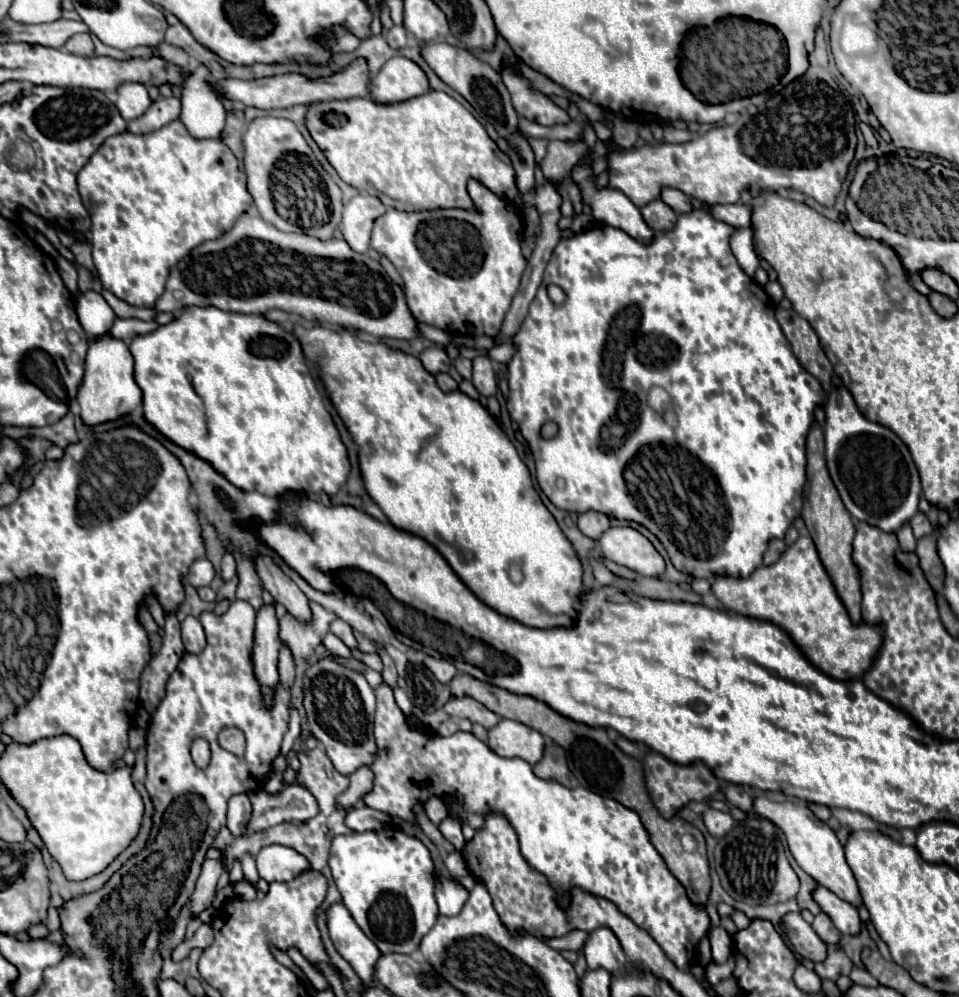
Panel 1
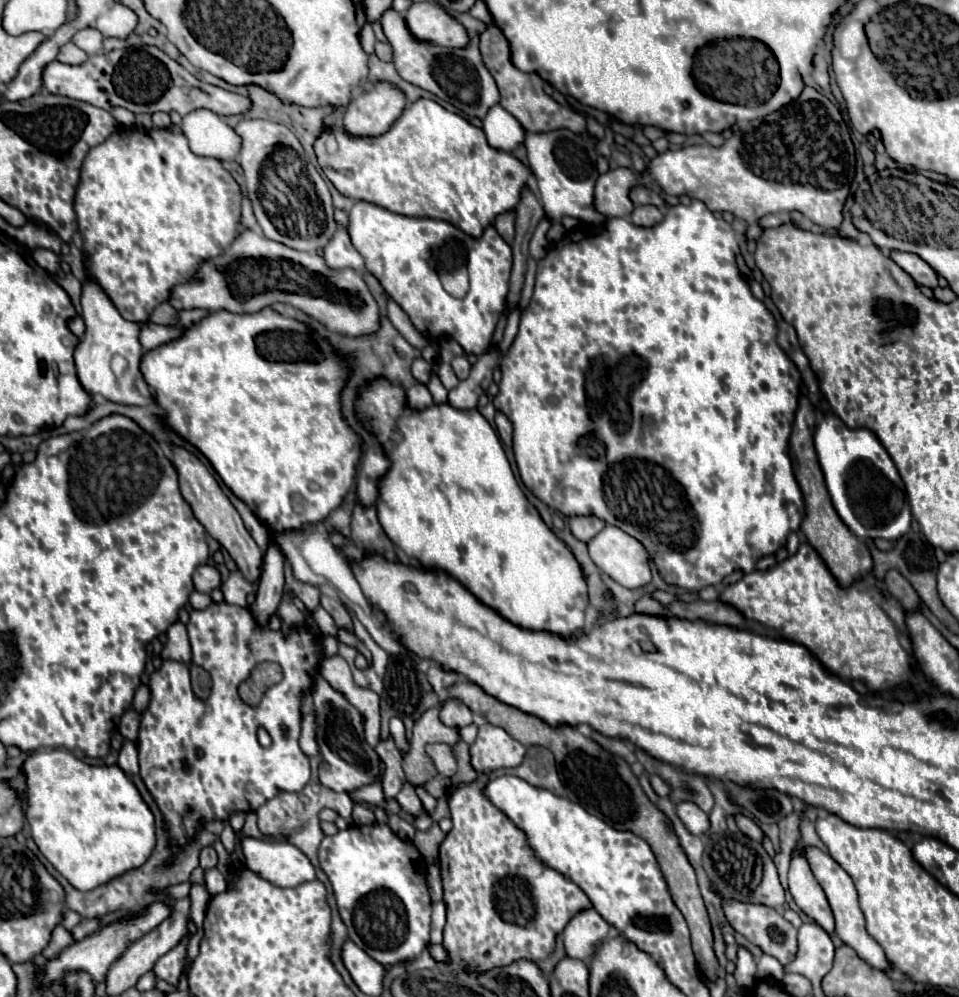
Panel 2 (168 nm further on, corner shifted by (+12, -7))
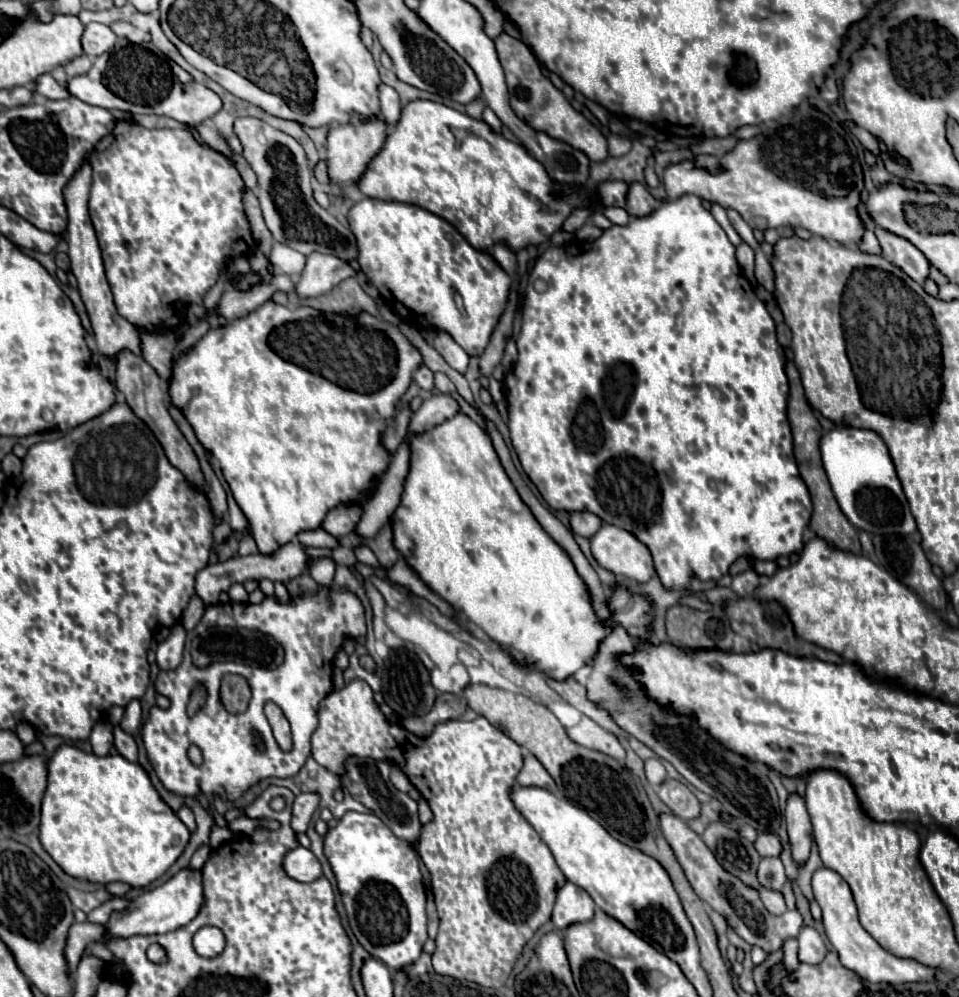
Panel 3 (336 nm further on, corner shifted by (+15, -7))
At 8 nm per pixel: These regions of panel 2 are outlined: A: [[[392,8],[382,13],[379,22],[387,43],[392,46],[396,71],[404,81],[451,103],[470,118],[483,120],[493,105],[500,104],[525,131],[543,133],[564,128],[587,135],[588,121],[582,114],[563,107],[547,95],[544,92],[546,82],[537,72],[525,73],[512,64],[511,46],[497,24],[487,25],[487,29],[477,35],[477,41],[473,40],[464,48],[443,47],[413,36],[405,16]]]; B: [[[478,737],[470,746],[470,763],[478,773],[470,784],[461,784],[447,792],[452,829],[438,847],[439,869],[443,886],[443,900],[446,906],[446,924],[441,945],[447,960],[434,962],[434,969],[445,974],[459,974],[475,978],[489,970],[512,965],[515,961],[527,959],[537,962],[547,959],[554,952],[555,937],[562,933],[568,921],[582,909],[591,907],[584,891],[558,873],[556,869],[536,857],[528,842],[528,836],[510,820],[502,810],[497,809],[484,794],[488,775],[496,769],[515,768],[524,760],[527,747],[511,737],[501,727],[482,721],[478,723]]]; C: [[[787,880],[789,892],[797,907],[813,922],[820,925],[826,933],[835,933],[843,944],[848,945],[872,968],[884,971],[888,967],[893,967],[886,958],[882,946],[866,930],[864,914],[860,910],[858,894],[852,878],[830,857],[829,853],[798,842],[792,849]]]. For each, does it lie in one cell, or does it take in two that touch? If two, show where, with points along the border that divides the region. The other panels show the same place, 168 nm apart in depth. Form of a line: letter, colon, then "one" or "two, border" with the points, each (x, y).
A: two, border (477, 40), (482, 62), (497, 86), (499, 103)
B: one
C: two, border (805, 846), (804, 853), (811, 873), (829, 904), (829, 909), (833, 916), (834, 932)

